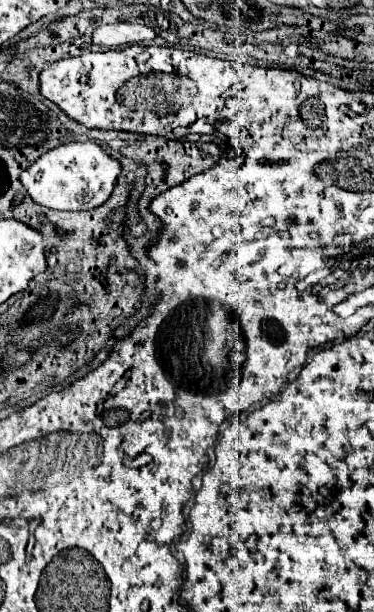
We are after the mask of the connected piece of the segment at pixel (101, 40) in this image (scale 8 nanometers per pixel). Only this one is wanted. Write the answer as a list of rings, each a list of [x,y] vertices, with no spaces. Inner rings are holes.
[[[114,23],[114,25],[100,25],[92,33],[92,41],[100,47],[120,47],[132,45],[142,41],[152,41],[156,35],[146,25],[132,25],[132,23]]]

